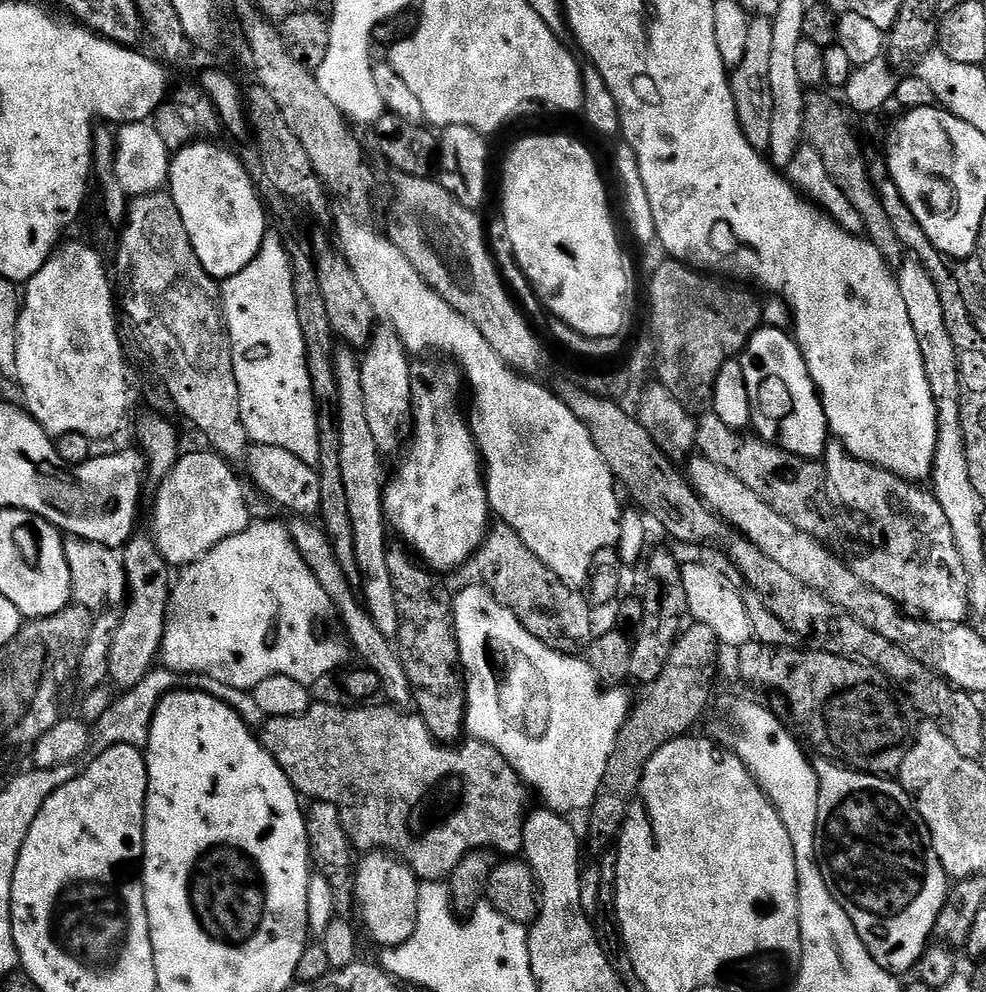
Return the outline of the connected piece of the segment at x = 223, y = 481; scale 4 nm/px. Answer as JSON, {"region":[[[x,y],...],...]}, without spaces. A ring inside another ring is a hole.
{"region":[[[211,450],[181,455],[172,467],[172,473],[165,476],[156,494],[156,506],[152,512],[150,535],[156,541],[156,548],[170,566],[187,566],[201,560],[210,549],[226,538],[246,530],[250,523],[248,500],[240,489],[240,480],[232,473],[233,465]]]}

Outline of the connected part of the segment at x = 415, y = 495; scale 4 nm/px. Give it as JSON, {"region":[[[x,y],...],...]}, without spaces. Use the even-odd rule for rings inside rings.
{"region":[[[432,364],[418,368],[424,384],[417,383],[412,394],[416,437],[396,477],[384,485],[387,527],[391,531],[393,528],[405,540],[401,541],[436,574],[467,565],[490,527],[480,450],[472,439],[471,427],[467,423],[456,424],[455,420],[462,376],[452,368],[435,368]]]}

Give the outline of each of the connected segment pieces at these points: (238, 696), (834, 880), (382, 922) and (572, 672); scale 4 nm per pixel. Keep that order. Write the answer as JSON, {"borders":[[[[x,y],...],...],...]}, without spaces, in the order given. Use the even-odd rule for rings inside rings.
{"borders":[[[[153,670],[148,673],[146,679],[138,682],[138,686],[127,689],[120,696],[117,695],[106,710],[106,714],[102,714],[102,718],[96,720],[94,725],[95,747],[98,746],[97,749],[103,750],[110,746],[125,744],[126,746],[134,746],[141,750],[147,749],[148,739],[150,738],[150,726],[154,722],[154,714],[158,710],[162,698],[168,695],[168,693],[177,690],[210,694],[210,698],[218,698],[218,702],[226,702],[226,706],[230,706],[230,710],[238,713],[247,722],[249,728],[259,730],[264,726],[266,718],[262,714],[262,709],[258,707],[258,702],[254,702],[249,689],[226,686],[209,676]]],[[[823,758],[817,759],[814,767],[820,787],[816,861],[822,870],[822,878],[826,878],[826,886],[830,894],[834,894],[834,902],[846,910],[870,958],[887,972],[911,973],[933,939],[938,914],[950,891],[950,877],[932,851],[921,825],[914,819],[913,809],[904,808],[910,797],[895,779],[853,772],[851,768]]],[[[365,852],[354,868],[356,912],[364,919],[364,928],[381,949],[402,946],[418,926],[418,890],[421,881],[408,867],[388,852]]],[[[472,582],[469,588],[462,589],[457,594],[456,600],[454,596],[451,605],[452,623],[456,626],[456,645],[460,651],[464,687],[468,693],[468,709],[464,715],[464,727],[467,735],[473,740],[481,740],[483,744],[494,746],[494,750],[498,750],[498,754],[502,754],[502,758],[506,758],[506,762],[510,762],[510,766],[518,773],[525,785],[535,795],[537,792],[544,799],[541,801],[543,807],[548,811],[564,814],[572,811],[581,812],[581,814],[587,813],[598,794],[598,786],[602,786],[602,774],[606,774],[606,762],[610,762],[610,754],[614,754],[614,742],[618,738],[618,730],[622,730],[624,719],[628,717],[630,711],[630,699],[628,700],[627,694],[623,692],[625,689],[620,686],[603,688],[600,681],[593,675],[587,659],[581,658],[579,655],[565,656],[564,653],[550,650],[542,642],[538,642],[538,638],[534,638],[534,634],[527,632],[522,626],[522,622],[518,622],[518,618],[514,618],[514,614],[510,614],[510,610],[506,610],[506,606],[497,602],[479,583]],[[564,776],[580,776],[580,781],[564,780]]]]}

